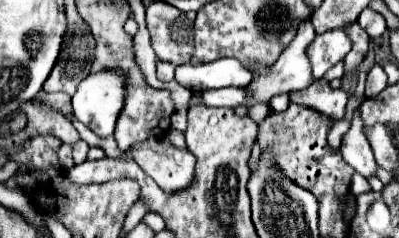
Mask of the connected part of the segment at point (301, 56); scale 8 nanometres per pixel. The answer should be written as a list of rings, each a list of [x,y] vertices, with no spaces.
[[[306,18],[300,24],[296,38],[286,46],[284,54],[280,54],[280,58],[272,66],[272,72],[268,76],[256,78],[250,84],[250,92],[258,102],[268,102],[278,92],[304,90],[310,82],[314,82],[306,54],[306,48],[312,44],[312,38],[316,38],[316,30],[310,18]]]

